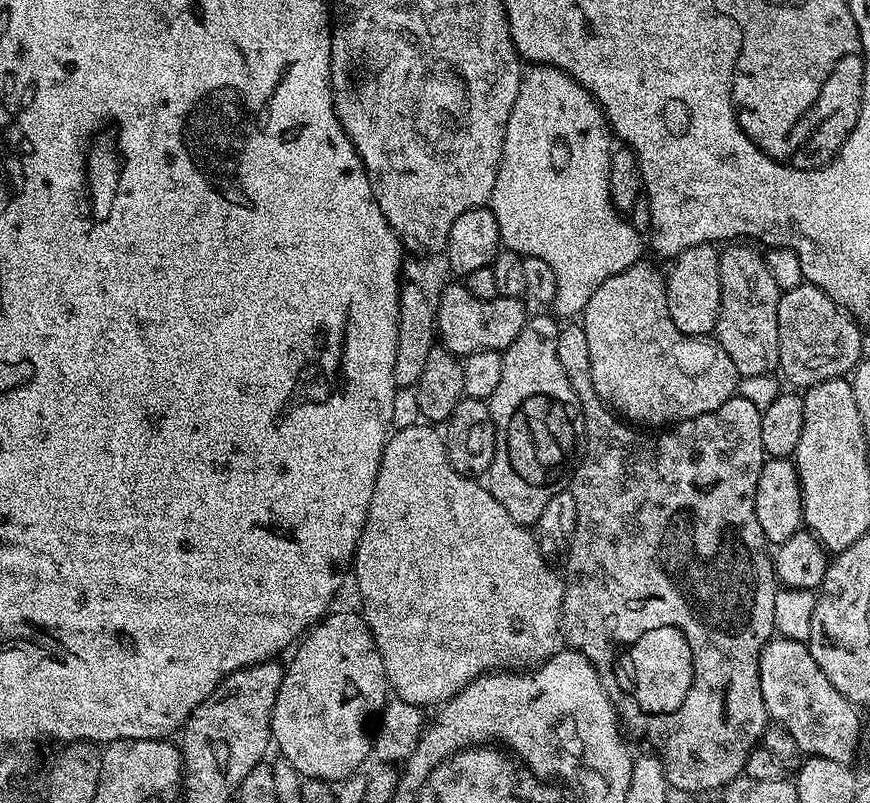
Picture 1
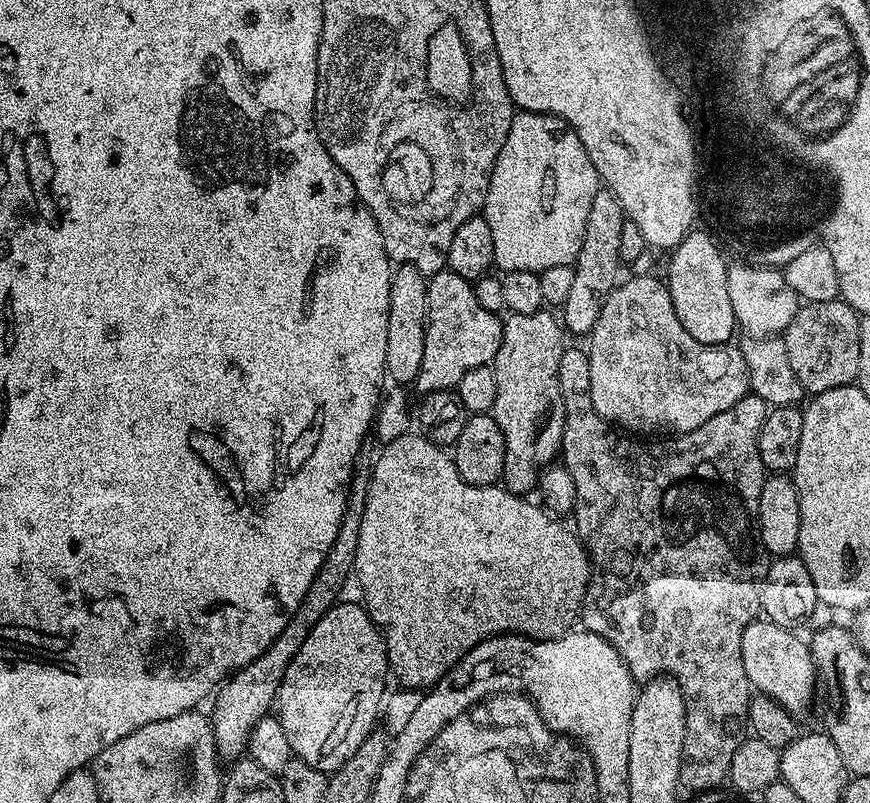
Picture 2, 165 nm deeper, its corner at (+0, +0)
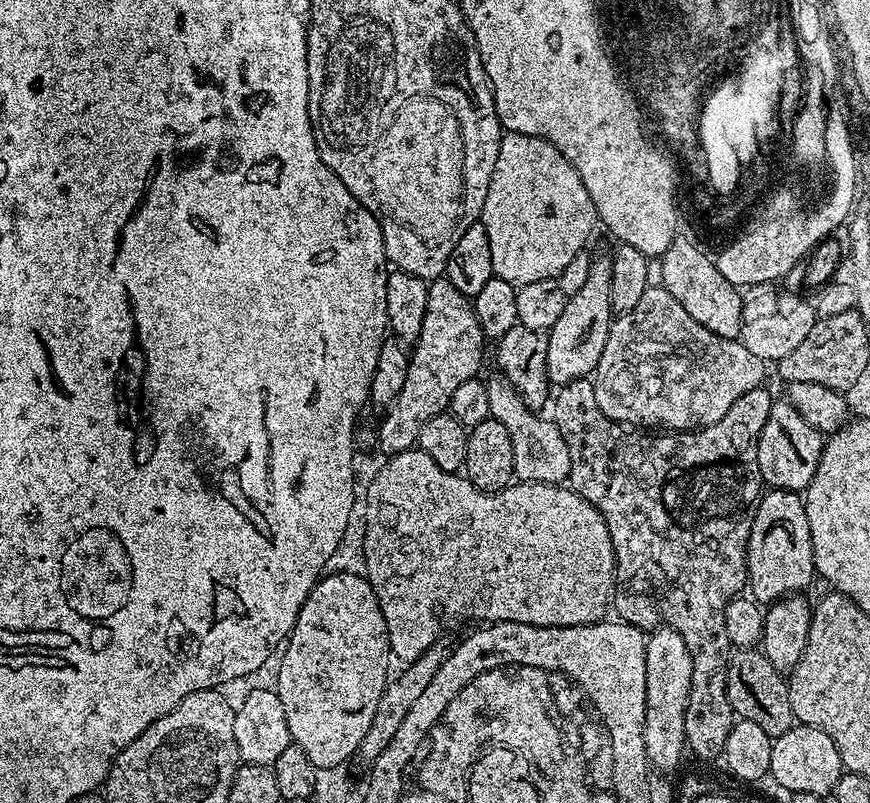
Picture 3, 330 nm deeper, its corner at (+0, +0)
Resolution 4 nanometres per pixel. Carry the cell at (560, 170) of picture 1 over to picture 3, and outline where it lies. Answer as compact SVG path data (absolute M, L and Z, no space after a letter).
M517 132L500 137L498 162L494 162L494 174L490 178L490 190L486 190L480 220L486 226L486 238L490 238L492 275L517 286L556 280L574 256L585 251L584 243L591 238L592 227L598 224L594 202L571 162L549 140Z

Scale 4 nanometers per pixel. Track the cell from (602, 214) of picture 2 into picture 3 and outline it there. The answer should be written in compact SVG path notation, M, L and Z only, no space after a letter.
M607 255L591 261L586 282L573 296L564 302L562 315L558 322L548 329L548 378L553 385L559 386L577 378L588 378L602 358L602 346L606 346L608 331L614 319L612 295L610 294L610 274L612 261Z

